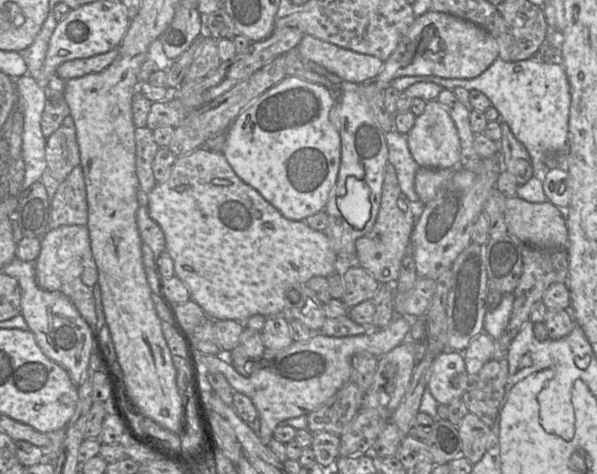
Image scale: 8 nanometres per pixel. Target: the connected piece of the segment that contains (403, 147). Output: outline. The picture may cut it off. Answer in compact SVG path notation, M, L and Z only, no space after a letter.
M397 131L385 133L388 147L388 162L395 168L401 191L412 203L422 203L415 191L414 180L419 166L410 153L406 135Z

